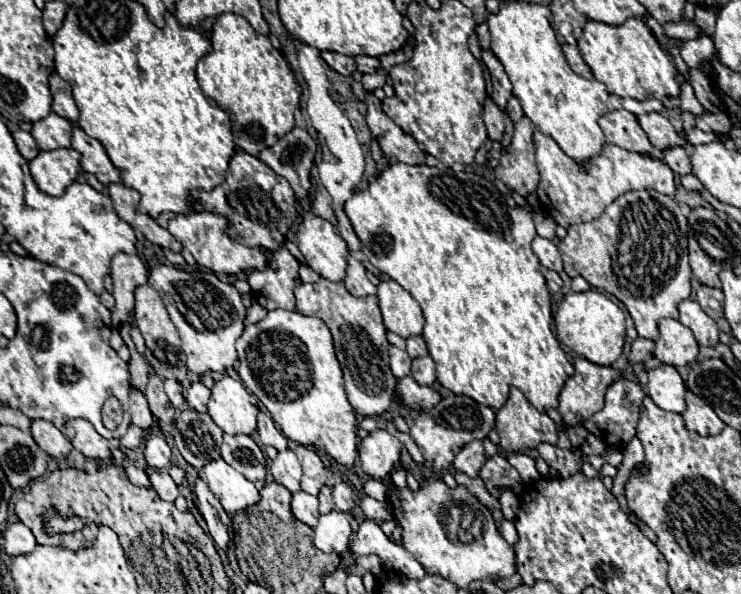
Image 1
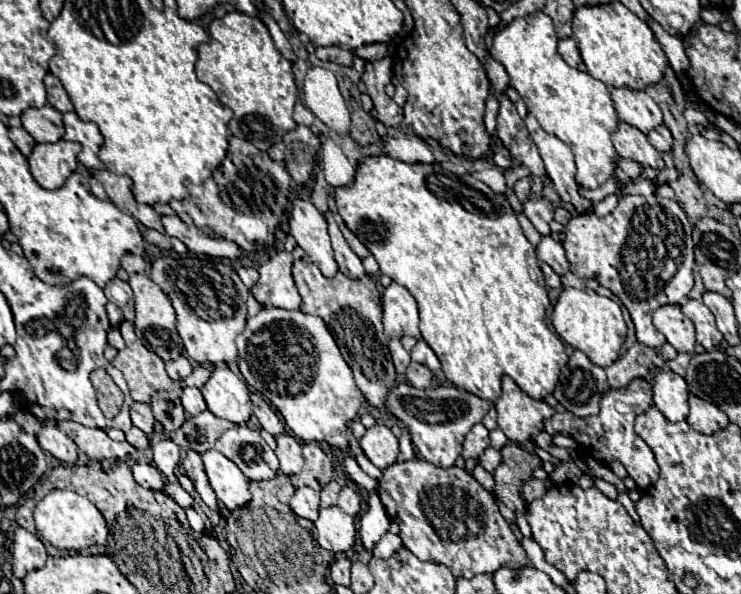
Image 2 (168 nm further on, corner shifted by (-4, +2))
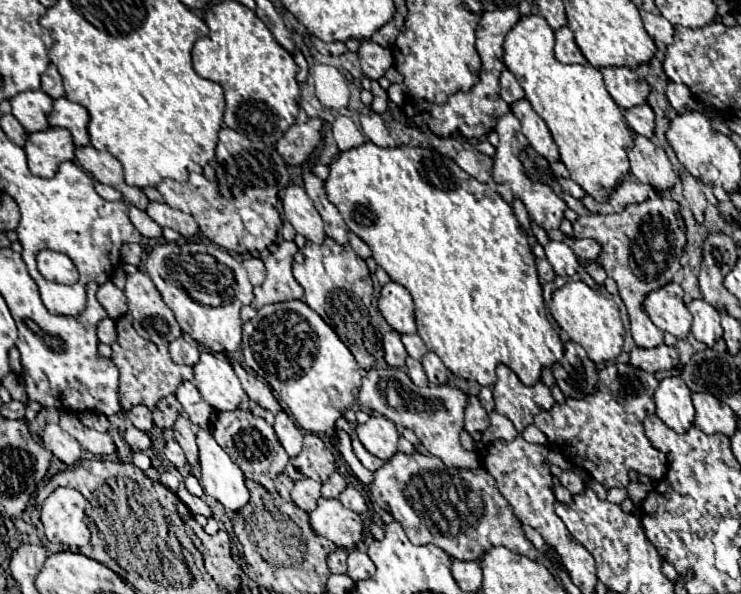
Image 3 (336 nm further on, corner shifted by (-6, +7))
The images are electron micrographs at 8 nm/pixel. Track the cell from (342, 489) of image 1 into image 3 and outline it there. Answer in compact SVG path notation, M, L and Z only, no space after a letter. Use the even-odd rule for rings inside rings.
M348 485L342 493L340 493L340 503L344 505L344 507L348 507L348 509L352 509L354 513L366 513L366 501L364 501L364 497L362 497L362 493L360 491L356 491L352 485Z

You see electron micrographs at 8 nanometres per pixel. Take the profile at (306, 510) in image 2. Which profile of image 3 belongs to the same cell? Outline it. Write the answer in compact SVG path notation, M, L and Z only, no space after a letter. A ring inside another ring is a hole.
M300 479L292 489L292 501L306 513L316 509L316 501L320 499L320 483L314 479Z

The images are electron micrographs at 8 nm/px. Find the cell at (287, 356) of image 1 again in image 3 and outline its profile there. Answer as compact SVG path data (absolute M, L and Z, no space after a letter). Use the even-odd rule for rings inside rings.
M302 301L274 303L274 305L264 305L262 309L258 309L258 315L244 325L242 355L244 355L244 367L252 369L258 377L262 377L274 389L274 393L286 405L292 419L304 431L326 433L334 437L336 421L356 403L356 397L362 385L358 363L354 361L350 349L332 331L332 327L326 325L324 319Z

